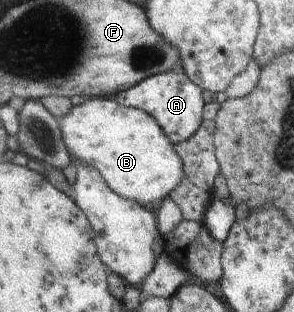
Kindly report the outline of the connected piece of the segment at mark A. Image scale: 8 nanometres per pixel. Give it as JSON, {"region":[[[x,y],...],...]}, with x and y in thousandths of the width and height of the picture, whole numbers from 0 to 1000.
{"region":[[[616,224],[541,234],[442,285],[422,285],[388,308],[415,337],[459,343],[503,359],[558,410],[575,449],[592,465],[643,449],[694,394],[697,321],[690,285],[663,269]]]}

